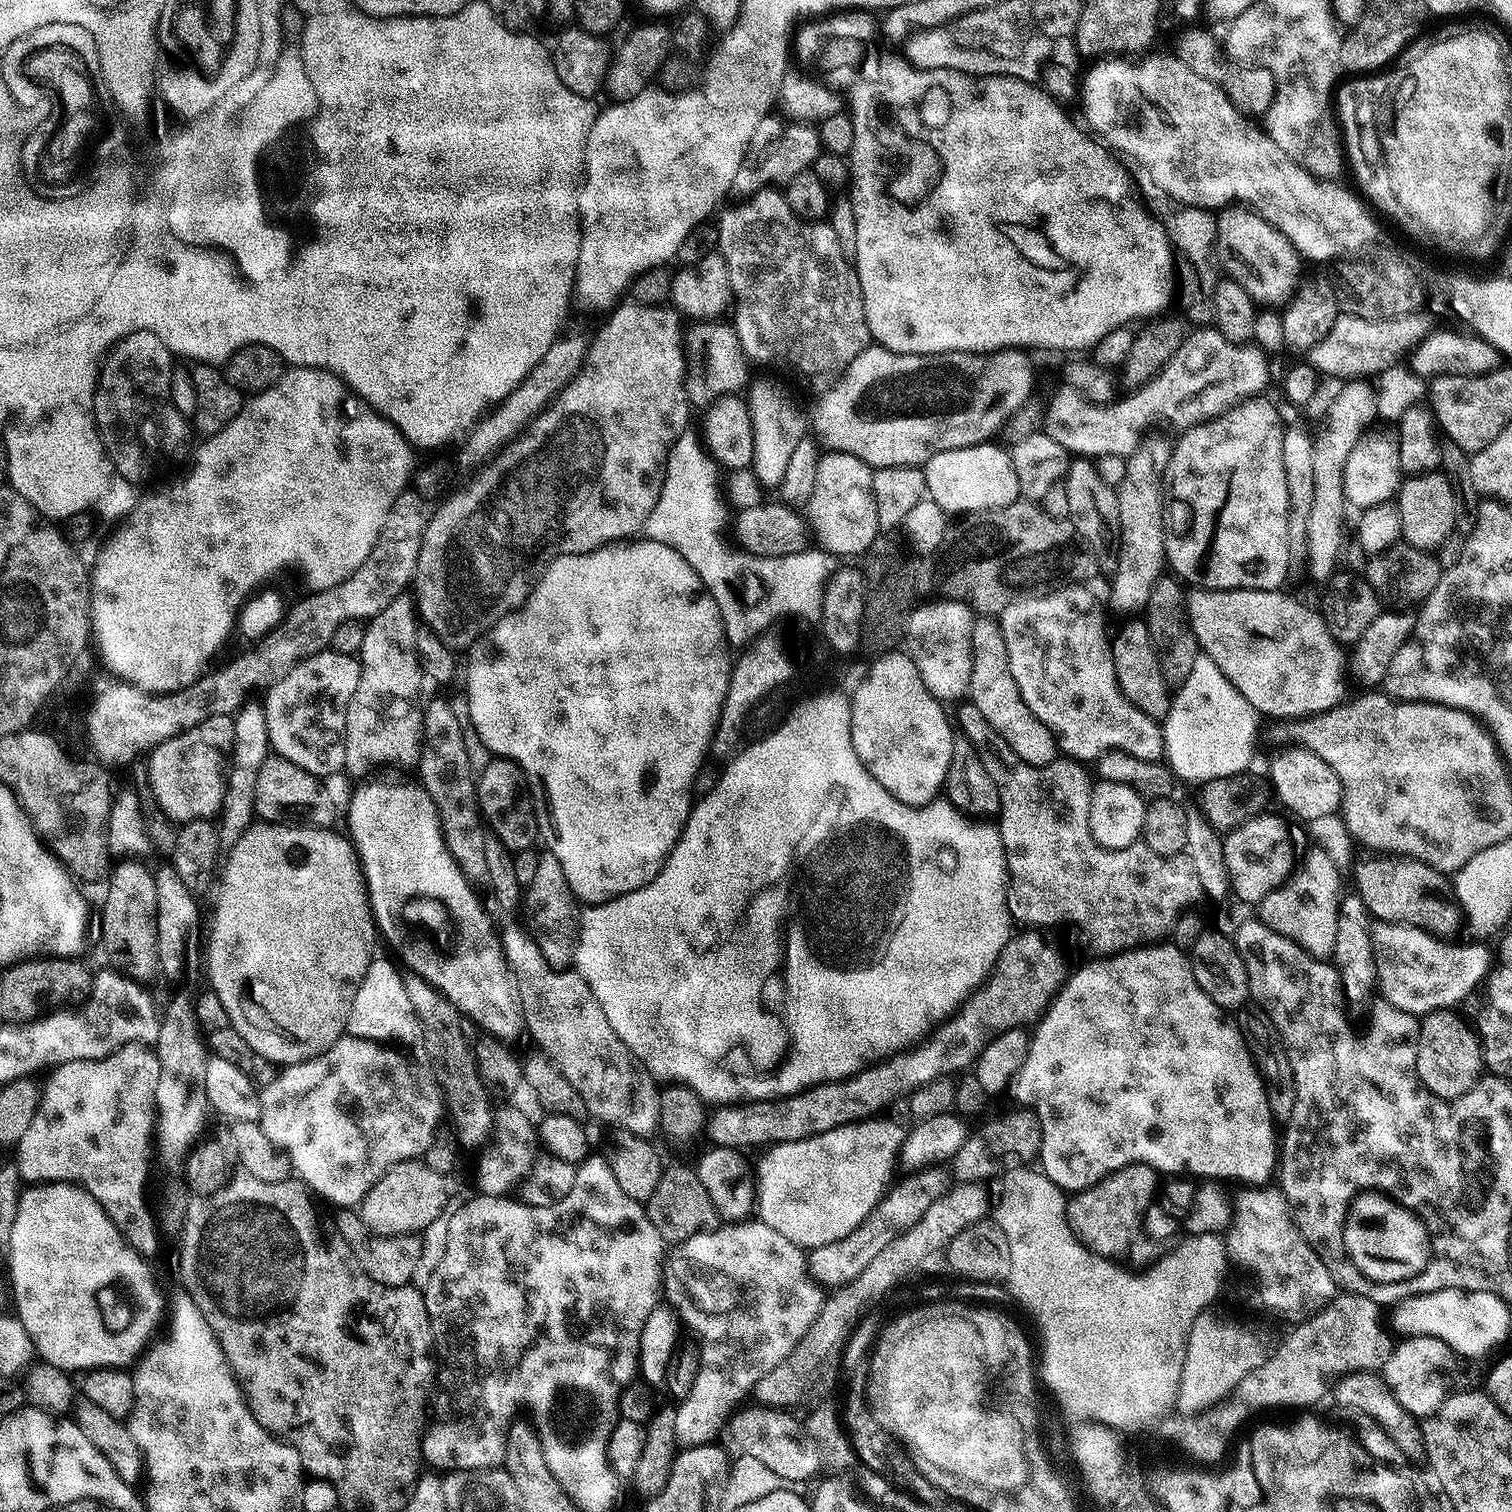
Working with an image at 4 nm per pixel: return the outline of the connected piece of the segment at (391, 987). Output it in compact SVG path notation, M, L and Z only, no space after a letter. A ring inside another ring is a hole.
M379 958L368 961L366 974L358 986L358 994L354 994L354 1002L350 1002L346 1032L350 1036L395 1042L397 1045L417 1043L420 1040L420 1023L414 1008L410 1006L401 971L399 973L390 961Z

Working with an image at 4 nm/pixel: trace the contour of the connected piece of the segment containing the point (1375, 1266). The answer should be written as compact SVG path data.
M1360 1190L1352 1197L1344 1218L1344 1250L1347 1259L1376 1284L1397 1284L1416 1276L1428 1265L1432 1242L1424 1221L1379 1190Z

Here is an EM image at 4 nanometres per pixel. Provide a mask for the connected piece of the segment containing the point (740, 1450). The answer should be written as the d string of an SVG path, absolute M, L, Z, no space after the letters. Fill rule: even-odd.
M755 1406L756 1408L741 1407L734 1412L726 1426L732 1443L727 1444L727 1451L733 1456L749 1456L750 1458L758 1458L758 1462L762 1462L762 1466L770 1466L770 1470L774 1470L774 1474L778 1474L785 1482L792 1480L808 1480L816 1471L821 1471L822 1461L820 1451L813 1440L808 1437L807 1431L795 1420L788 1410L779 1408L769 1408L767 1406Z

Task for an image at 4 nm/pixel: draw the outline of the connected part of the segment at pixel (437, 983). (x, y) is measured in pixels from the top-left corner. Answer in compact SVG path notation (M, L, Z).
M368 784L365 788L360 788L352 796L352 801L348 804L348 828L350 839L355 847L357 856L360 857L360 867L364 869L364 879L368 886L368 894L372 901L372 914L374 922L378 927L379 933L388 939L393 950L400 952L400 956L404 959L404 964L415 975L421 976L430 986L434 986L441 994L448 999L449 1002L460 1013L461 1017L473 1020L478 1027L487 1035L496 1037L497 1040L503 1042L513 1042L521 1035L525 1035L524 1015L522 1014L522 1006L520 999L516 993L516 981L512 978L512 971L508 969L508 963L504 957L504 947L501 944L501 937L498 935L497 929L492 929L492 922L484 913L484 908L480 905L480 900L476 897L477 889L469 884L466 877L463 876L462 870L453 860L448 852L447 846L444 844L443 834L440 831L440 818L435 806L435 802L427 795L423 788L412 784L396 784L393 788L387 788L384 784Z

